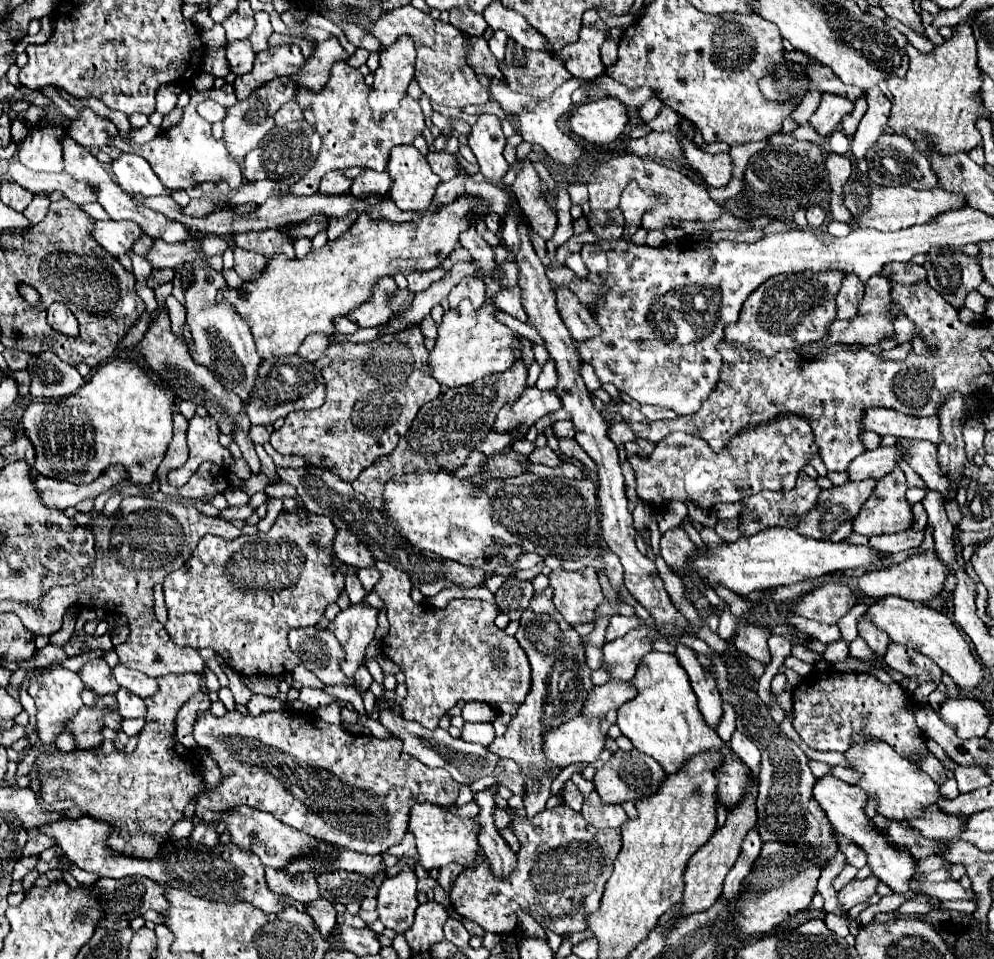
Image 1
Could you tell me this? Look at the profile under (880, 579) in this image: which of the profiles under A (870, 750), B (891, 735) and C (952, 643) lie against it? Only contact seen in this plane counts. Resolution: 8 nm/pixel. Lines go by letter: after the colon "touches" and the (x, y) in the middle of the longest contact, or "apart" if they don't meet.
A: apart
B: apart
C: touches (901, 598)

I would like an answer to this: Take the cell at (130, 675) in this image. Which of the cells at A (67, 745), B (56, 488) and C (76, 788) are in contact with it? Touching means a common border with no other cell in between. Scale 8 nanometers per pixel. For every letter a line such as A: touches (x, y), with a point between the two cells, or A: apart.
A: apart
B: apart
C: touches (156, 692)

